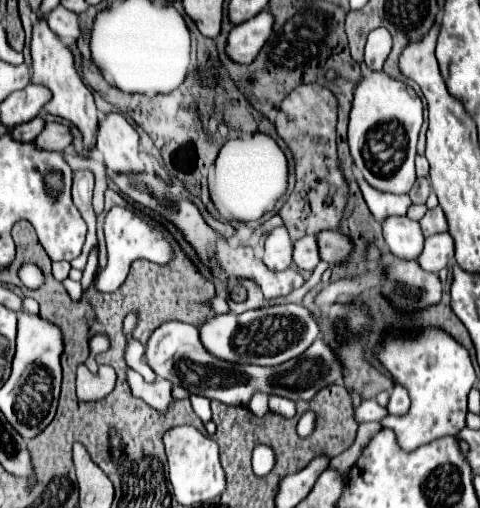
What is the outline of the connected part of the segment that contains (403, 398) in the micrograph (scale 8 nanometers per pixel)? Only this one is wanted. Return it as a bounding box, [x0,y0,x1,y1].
[386,384,410,416]

